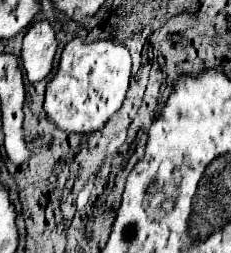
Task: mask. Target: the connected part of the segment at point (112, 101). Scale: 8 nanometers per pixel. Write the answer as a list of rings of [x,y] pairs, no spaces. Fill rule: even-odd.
[[[75,37],[61,55],[59,69],[47,85],[43,108],[47,117],[65,133],[91,135],[121,109],[131,79],[131,55],[127,47],[115,41],[95,41],[87,45]]]

